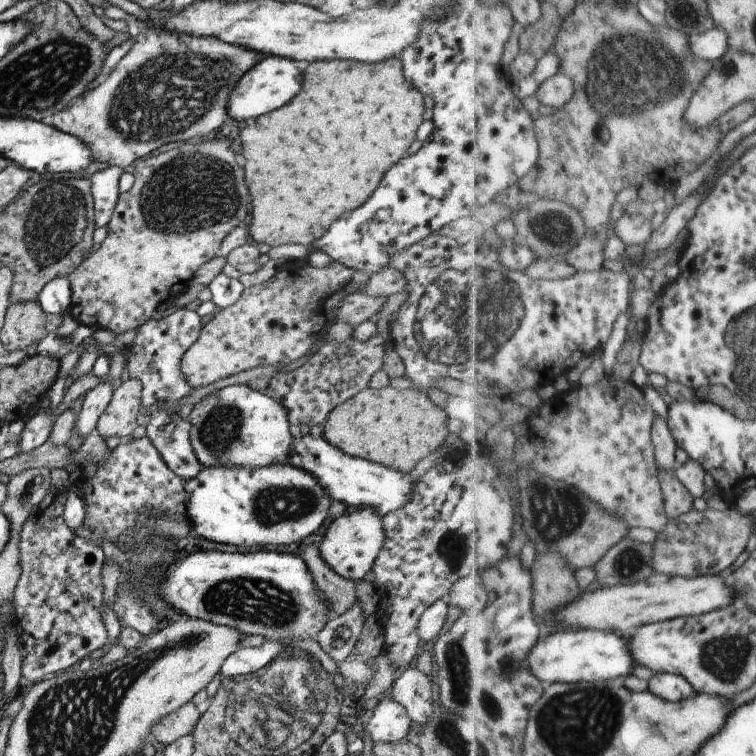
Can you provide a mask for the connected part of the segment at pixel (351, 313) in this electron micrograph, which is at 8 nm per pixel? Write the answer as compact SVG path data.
M352 293L342 300L338 306L338 321L356 325L374 318L387 298L368 296L368 294Z

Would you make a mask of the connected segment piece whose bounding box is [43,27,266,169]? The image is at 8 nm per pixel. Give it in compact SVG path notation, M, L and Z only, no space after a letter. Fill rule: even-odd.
M144 27L134 40L131 50L121 58L108 78L92 92L84 92L74 104L62 112L43 119L45 123L61 130L64 134L76 136L92 150L92 160L118 166L130 166L134 160L143 159L156 148L176 142L202 139L210 132L216 132L227 119L226 102L234 86L242 76L260 62L266 55L249 48L240 48L218 38L188 36L168 30Z

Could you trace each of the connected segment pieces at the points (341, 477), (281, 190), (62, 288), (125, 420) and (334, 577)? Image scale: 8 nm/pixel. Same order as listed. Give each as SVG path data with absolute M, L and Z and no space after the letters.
M310 432L302 435L301 438L293 438L288 464L314 476L320 482L320 486L328 490L332 500L343 502L346 507L372 508L380 516L386 516L398 510L400 506L410 502L414 494L415 480L410 478L410 473L402 474L398 470L386 468L381 464L348 456L340 448L326 442L323 436L312 437Z
M399 56L386 58L382 62L362 64L362 62L349 60L316 60L303 64L303 70L306 70L306 80L302 84L302 92L298 98L294 98L288 106L282 106L270 114L260 116L256 122L248 124L242 130L242 156L244 156L244 172L246 172L246 184L252 196L252 226L249 228L249 234L259 244L268 244L268 246L282 246L283 244L313 244L318 240L318 236L330 228L334 220L338 220L346 212L350 212L358 206L362 206L366 199L378 188L385 172L394 164L401 162L408 156L408 149L412 143L417 140L416 133L418 127L424 121L425 96L417 90L403 74L403 62Z
M56 277L52 279L38 296L37 302L46 314L62 317L71 305L72 284L67 277Z
M138 378L122 379L121 386L114 390L112 400L98 418L96 430L104 440L112 436L124 438L136 430L136 416L142 406L142 389Z
M314 541L311 543L299 552L300 558L306 562L316 588L328 600L331 612L338 615L344 614L356 604L354 581L346 580L332 571L320 556L320 546L314 544Z

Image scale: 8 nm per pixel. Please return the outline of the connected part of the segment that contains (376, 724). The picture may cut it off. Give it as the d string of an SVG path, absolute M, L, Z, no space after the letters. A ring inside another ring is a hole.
M387 693L378 697L377 701L373 704L372 711L372 717L366 719L368 723L366 724L366 731L364 732L372 738L372 742L402 742L402 740L406 739L410 730L412 730L412 720L408 716L406 708Z

